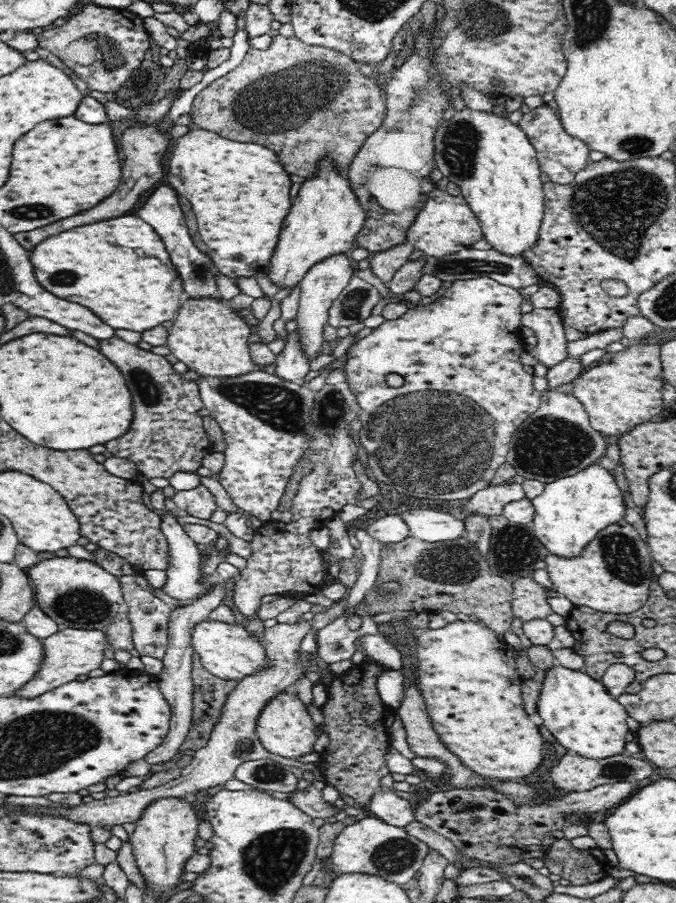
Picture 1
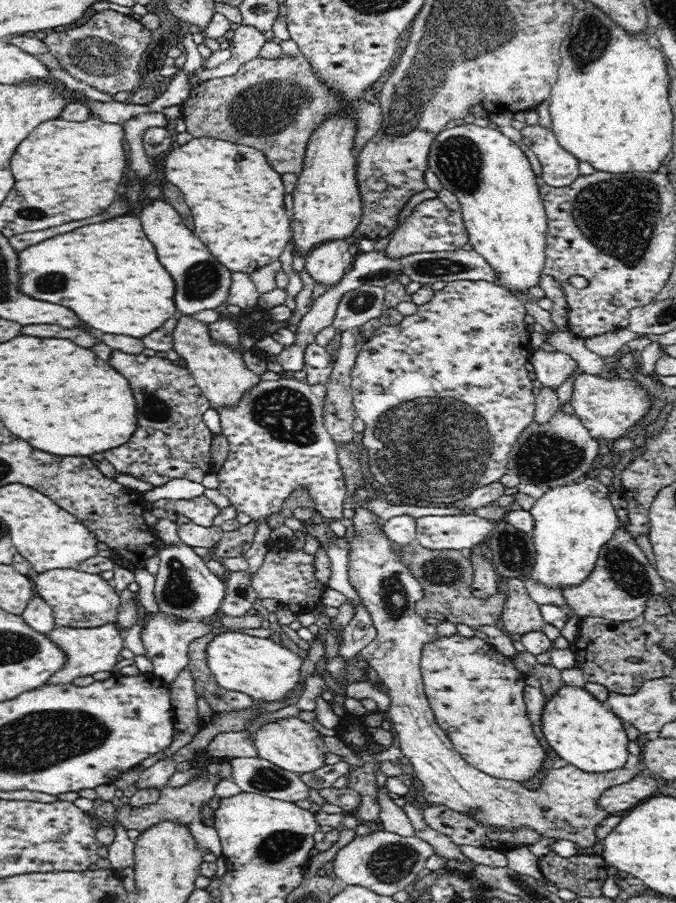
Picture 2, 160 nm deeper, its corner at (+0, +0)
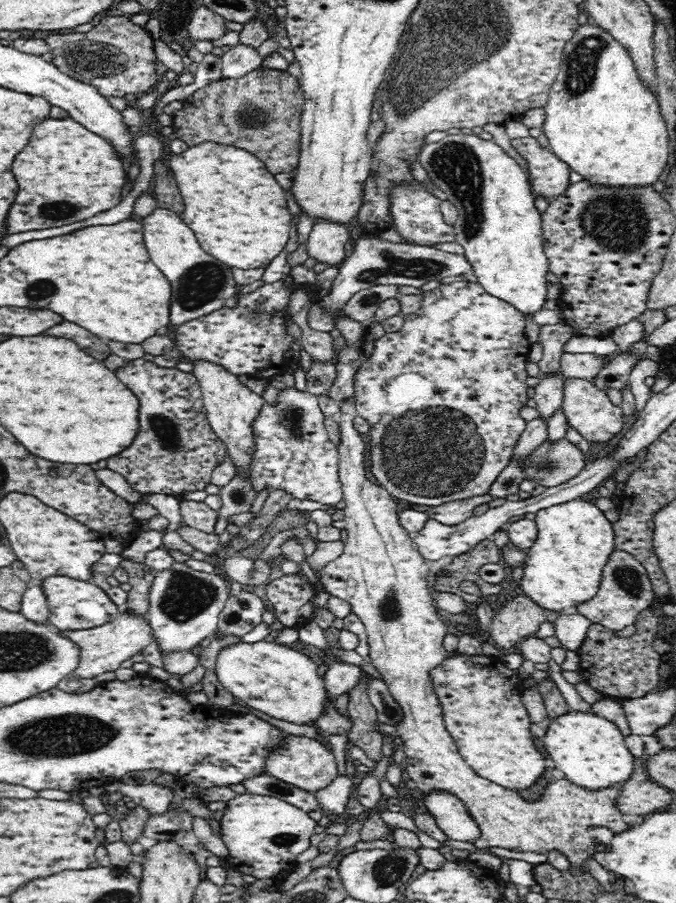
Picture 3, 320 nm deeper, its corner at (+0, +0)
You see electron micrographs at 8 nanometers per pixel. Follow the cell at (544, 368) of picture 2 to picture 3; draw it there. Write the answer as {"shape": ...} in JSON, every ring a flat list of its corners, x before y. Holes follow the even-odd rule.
{"shape":[[561,372,558,374,546,374,539,376,540,381,534,387,536,410,544,422,562,407,563,404,563,380,565,377]]}

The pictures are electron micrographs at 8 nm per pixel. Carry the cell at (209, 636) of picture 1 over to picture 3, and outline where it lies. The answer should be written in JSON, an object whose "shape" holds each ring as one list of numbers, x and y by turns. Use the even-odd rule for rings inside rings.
{"shape":[[275,642,235,643,221,650,215,664,218,681,241,703,272,718,310,724,328,710,328,692,310,653,298,652]]}

